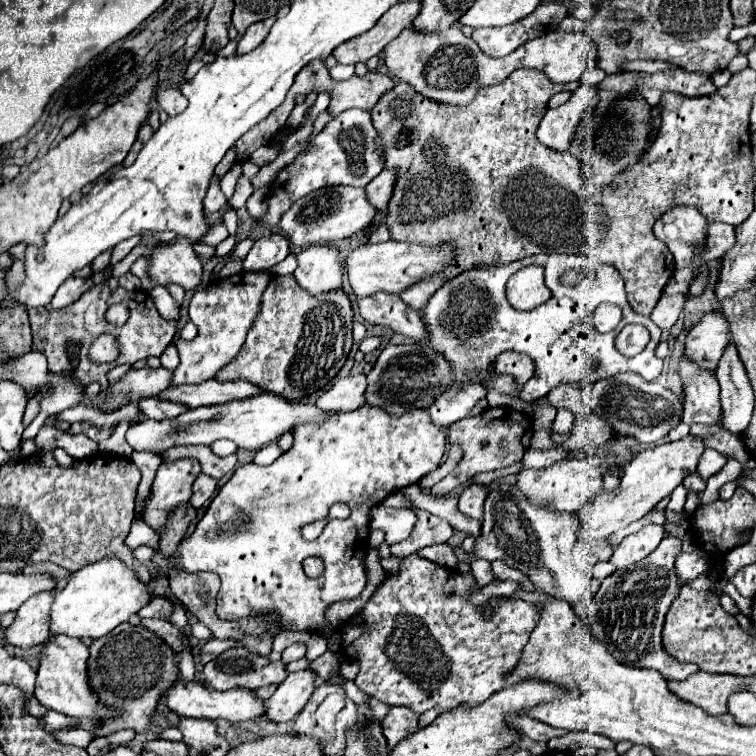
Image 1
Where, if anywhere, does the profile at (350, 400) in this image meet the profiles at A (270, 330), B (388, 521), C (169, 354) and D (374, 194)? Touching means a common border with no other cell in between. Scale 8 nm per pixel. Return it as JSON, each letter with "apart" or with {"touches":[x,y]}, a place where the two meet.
{"A":{"touches":[329,384]},"B":"apart","C":"apart","D":"apart"}

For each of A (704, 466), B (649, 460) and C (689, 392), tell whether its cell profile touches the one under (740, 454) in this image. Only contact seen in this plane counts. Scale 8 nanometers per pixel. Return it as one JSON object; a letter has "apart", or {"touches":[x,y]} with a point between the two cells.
{"A":{"touches":[717,451]},"B":{"touches":[701,439]},"C":{"touches":[705,424]}}

